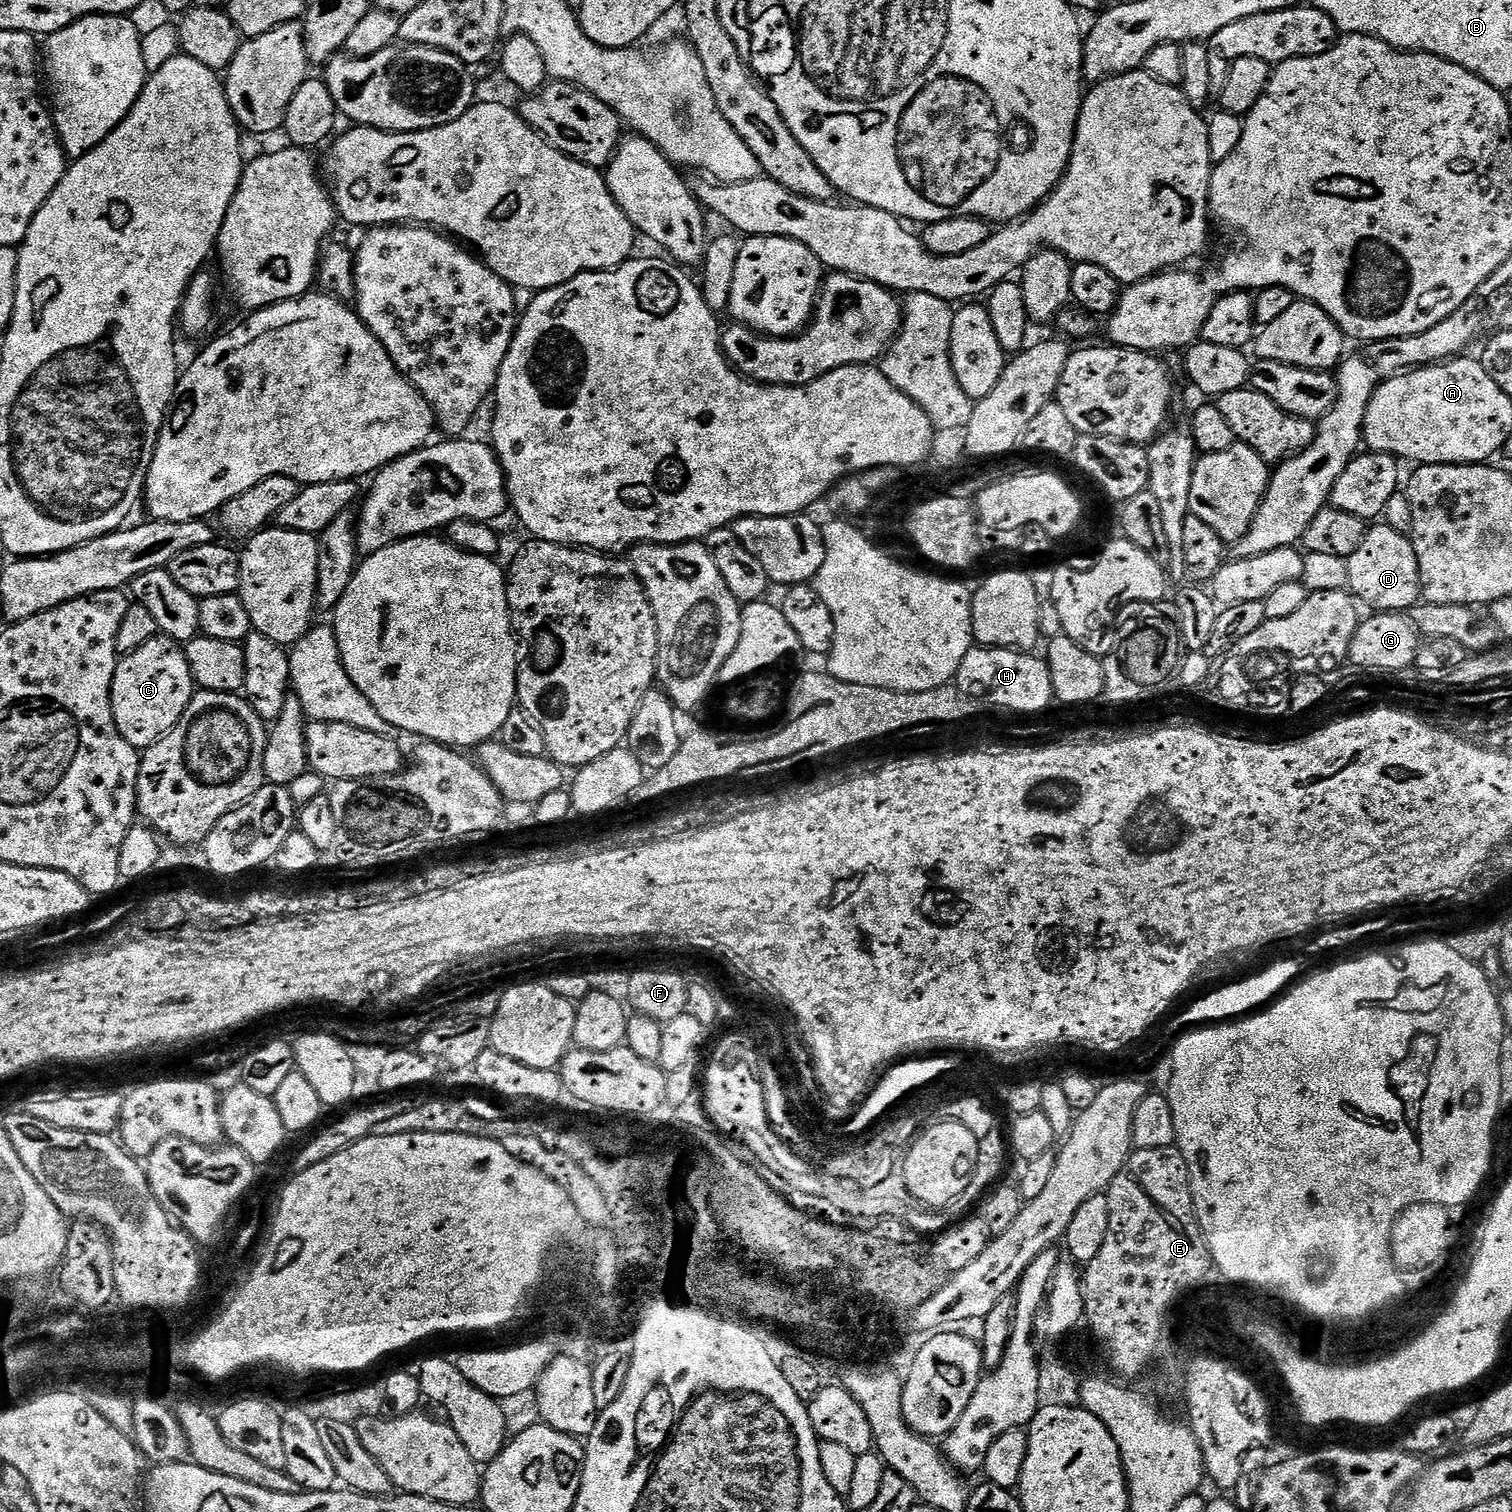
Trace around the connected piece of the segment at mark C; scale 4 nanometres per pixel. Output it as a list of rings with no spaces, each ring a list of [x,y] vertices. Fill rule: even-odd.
[[[157,634],[116,662],[112,709],[120,732],[138,750],[157,744],[182,718],[192,700],[194,679],[188,653],[171,636]]]

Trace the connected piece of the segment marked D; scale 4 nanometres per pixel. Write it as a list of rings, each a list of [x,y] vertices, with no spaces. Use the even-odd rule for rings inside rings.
[[[1385,522],[1369,527],[1362,546],[1347,557],[1349,582],[1347,587],[1361,605],[1369,604],[1376,612],[1404,612],[1421,603],[1420,563],[1411,539],[1403,531]]]

